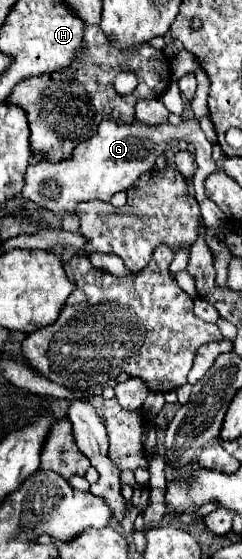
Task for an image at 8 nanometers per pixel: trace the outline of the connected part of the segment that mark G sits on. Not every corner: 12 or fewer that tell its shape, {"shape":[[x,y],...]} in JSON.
{"shape":[[102,120],[72,158],[30,164],[22,196],[52,212],[128,190],[172,140],[196,150],[194,196],[205,194],[212,144],[196,120]]}

